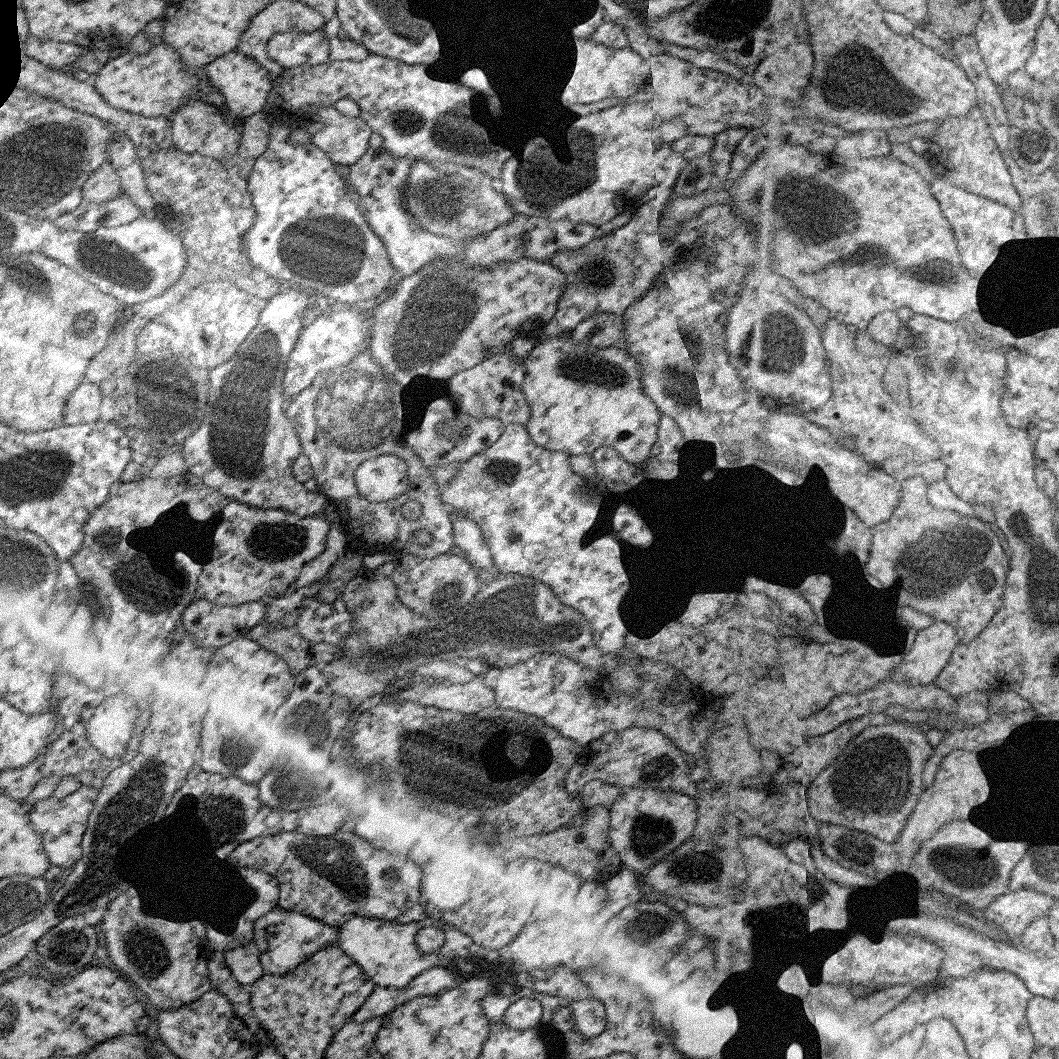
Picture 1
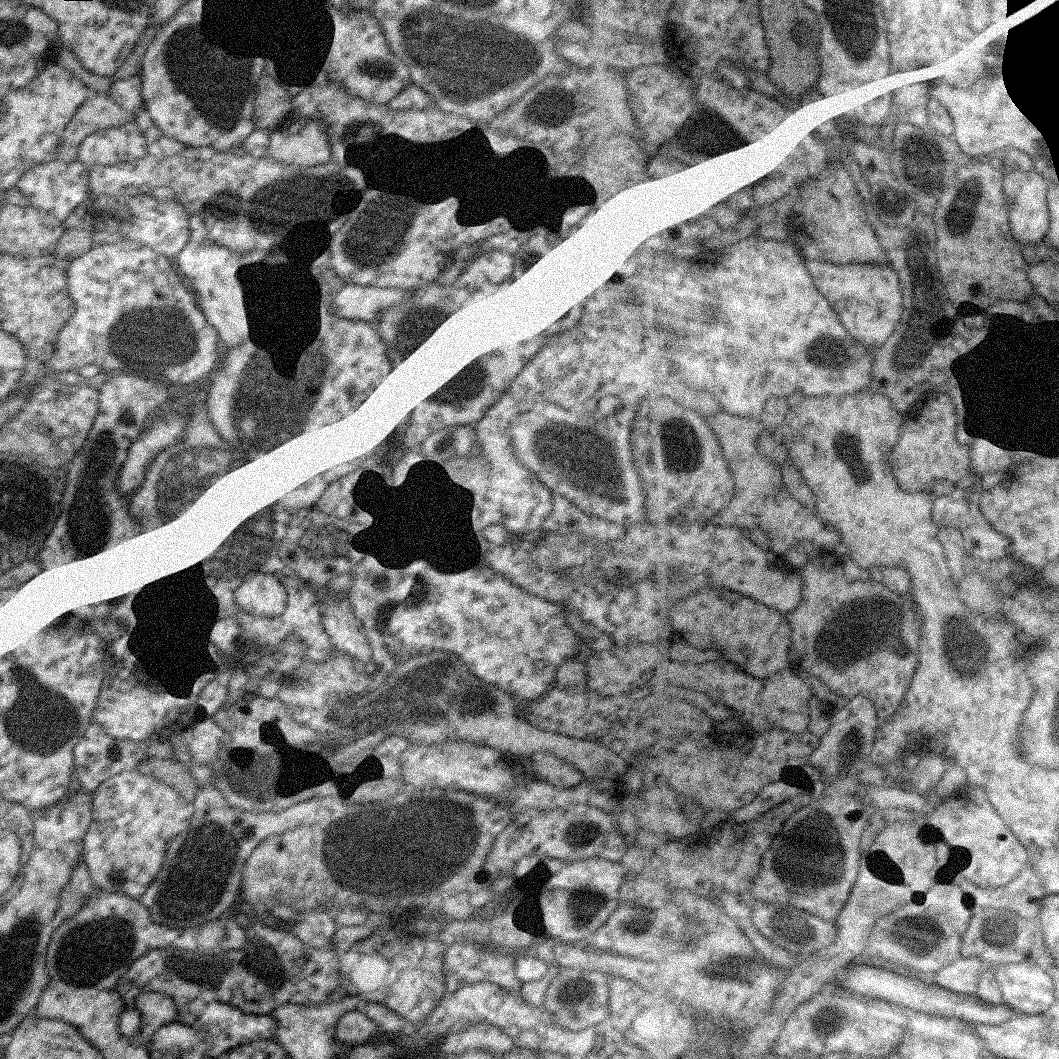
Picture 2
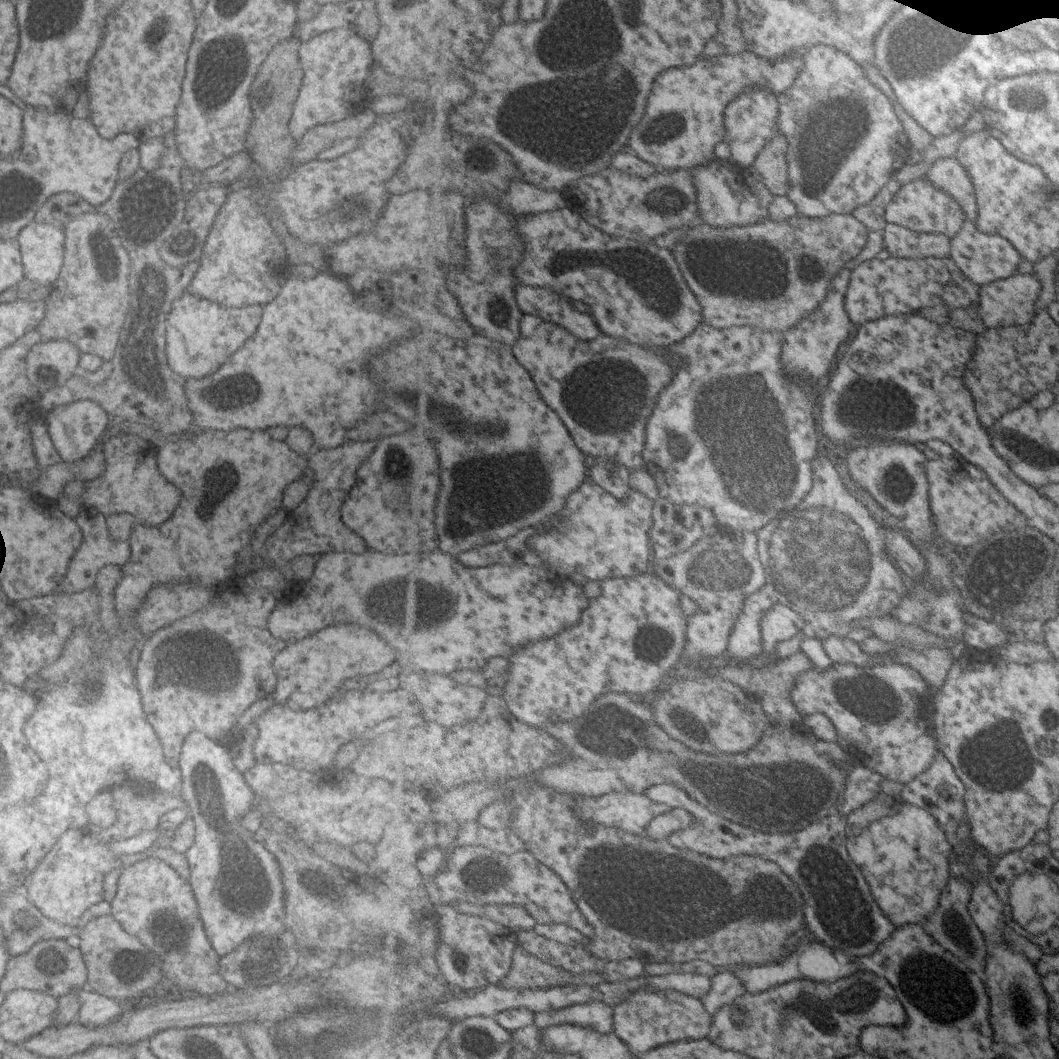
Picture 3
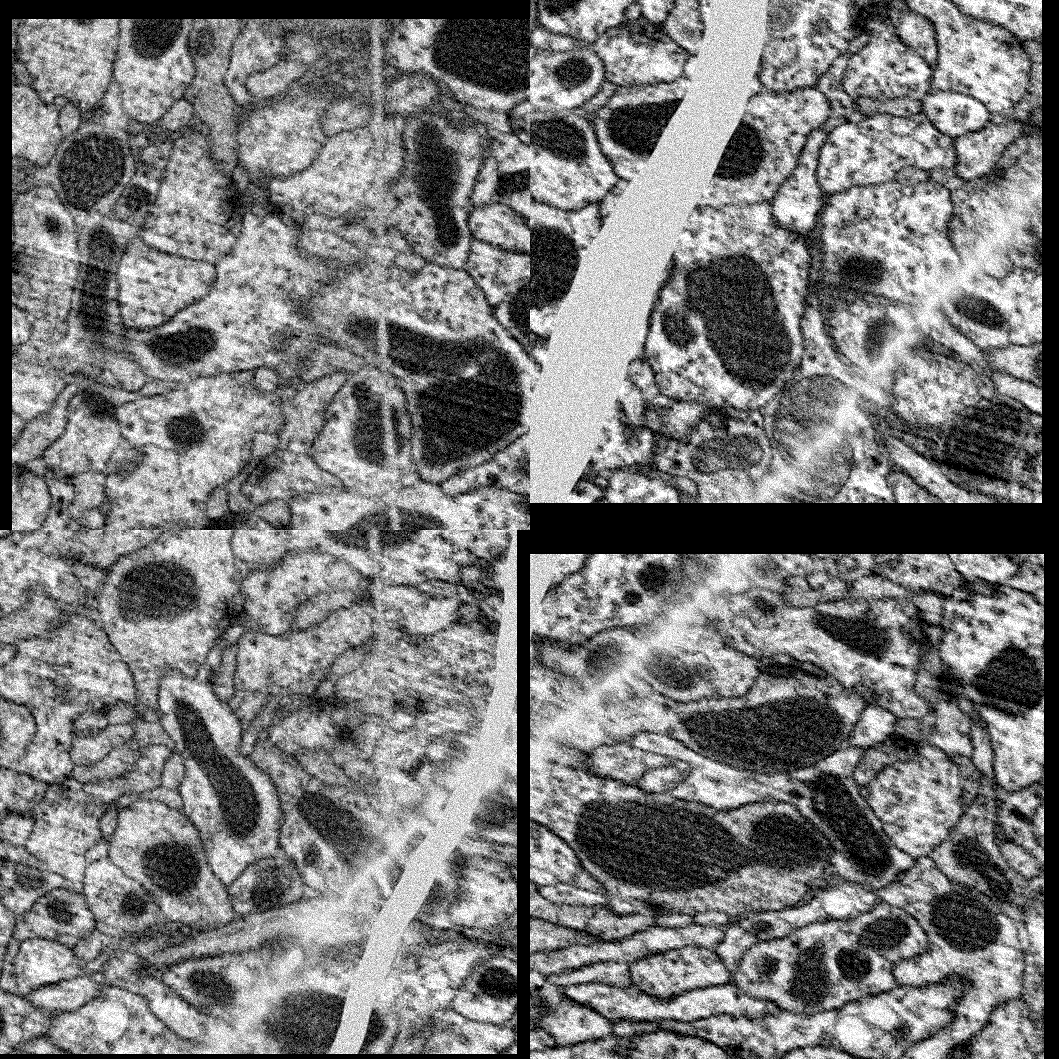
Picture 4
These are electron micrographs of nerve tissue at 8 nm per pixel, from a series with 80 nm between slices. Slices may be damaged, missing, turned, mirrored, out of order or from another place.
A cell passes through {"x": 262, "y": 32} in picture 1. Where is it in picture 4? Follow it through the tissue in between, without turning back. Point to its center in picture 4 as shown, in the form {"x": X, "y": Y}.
{"x": 914, "y": 29}

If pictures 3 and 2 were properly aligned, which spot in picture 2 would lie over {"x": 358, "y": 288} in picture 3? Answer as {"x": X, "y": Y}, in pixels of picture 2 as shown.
{"x": 715, "y": 246}

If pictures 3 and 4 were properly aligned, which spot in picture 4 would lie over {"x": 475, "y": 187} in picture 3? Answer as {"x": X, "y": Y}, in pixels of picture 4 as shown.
{"x": 417, "y": 119}

